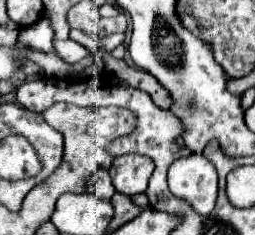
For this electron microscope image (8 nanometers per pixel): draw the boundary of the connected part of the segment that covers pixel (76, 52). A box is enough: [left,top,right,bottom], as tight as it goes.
[54,39,88,63]

